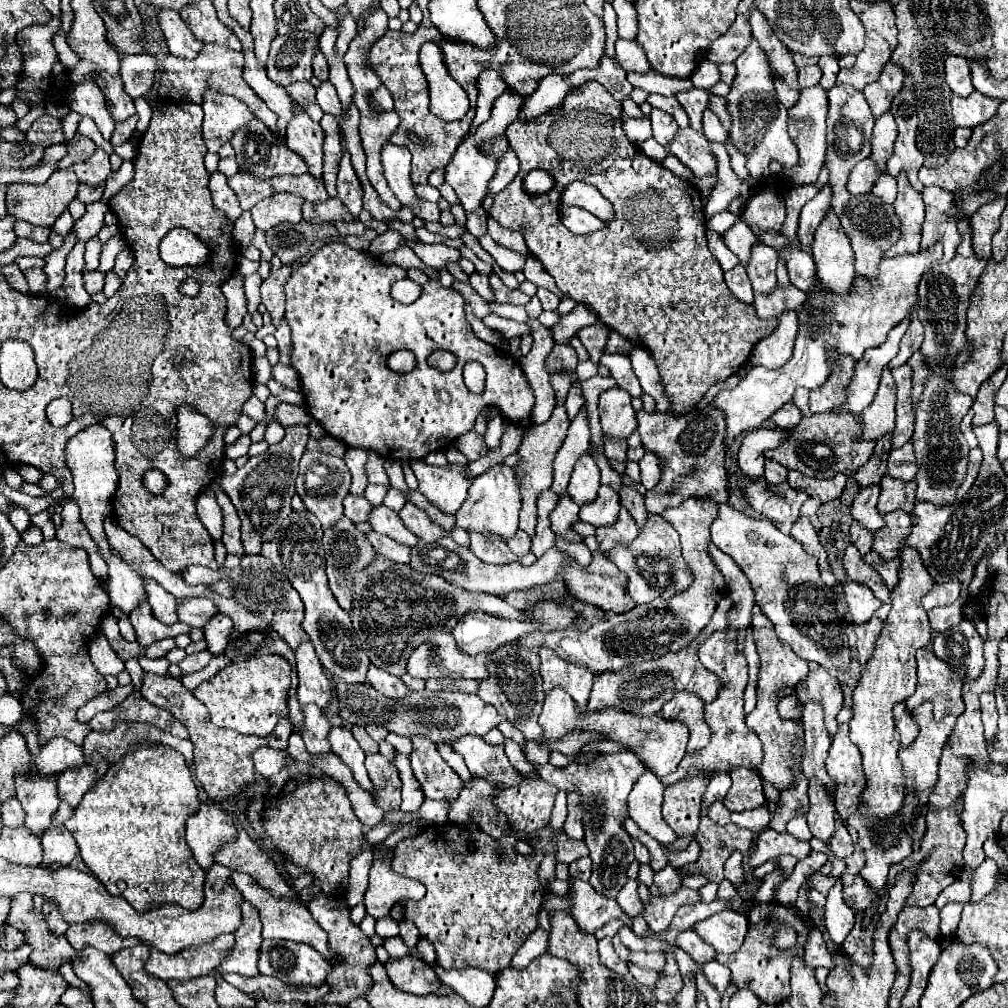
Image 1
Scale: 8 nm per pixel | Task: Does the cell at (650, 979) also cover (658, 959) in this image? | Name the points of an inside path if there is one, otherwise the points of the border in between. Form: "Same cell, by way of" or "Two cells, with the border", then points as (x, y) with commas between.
Two cells, with the border (629, 964), (637, 965), (642, 969), (651, 969), (659, 972)

